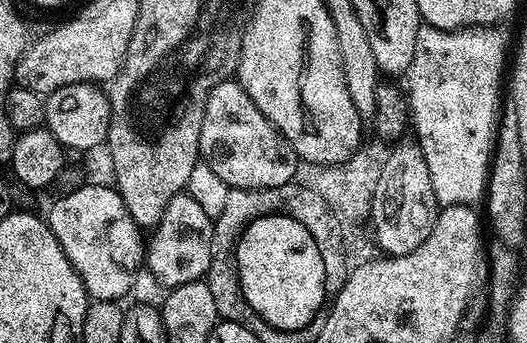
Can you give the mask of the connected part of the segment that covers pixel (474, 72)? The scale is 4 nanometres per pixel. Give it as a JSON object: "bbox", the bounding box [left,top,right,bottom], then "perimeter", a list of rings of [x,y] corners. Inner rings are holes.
{"bbox":[404,26,507,207],"perimeter":[[[419,26],[416,33],[416,53],[404,76],[408,88],[409,118],[412,120],[418,148],[432,173],[432,189],[442,207],[478,205],[483,202],[490,176],[491,151],[495,146],[496,128],[500,118],[498,90],[503,90],[502,70],[507,70],[506,35],[502,29],[463,29],[441,31]]]}

